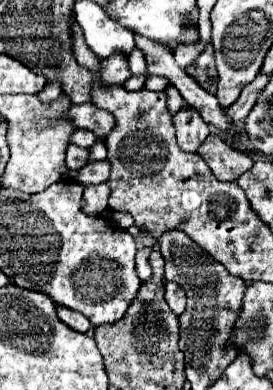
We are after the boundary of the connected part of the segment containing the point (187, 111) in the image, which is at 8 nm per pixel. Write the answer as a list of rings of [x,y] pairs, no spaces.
[[[181,108],[173,116],[173,126],[177,130],[177,144],[185,152],[197,152],[197,148],[209,136],[209,126],[193,108]]]

